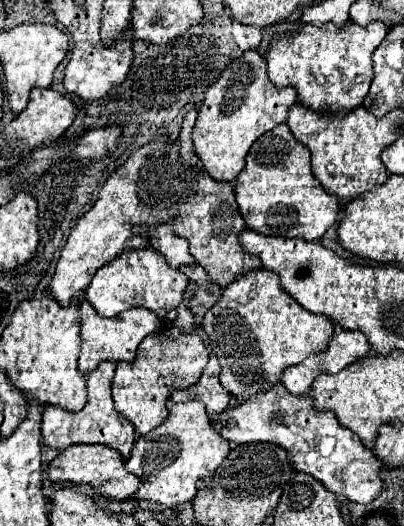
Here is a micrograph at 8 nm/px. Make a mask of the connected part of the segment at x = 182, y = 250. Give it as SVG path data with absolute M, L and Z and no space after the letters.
M158 224L156 228L150 228L146 234L150 246L156 252L160 252L172 268L178 268L180 264L196 264L196 260L188 252L188 242L176 236L168 224Z

